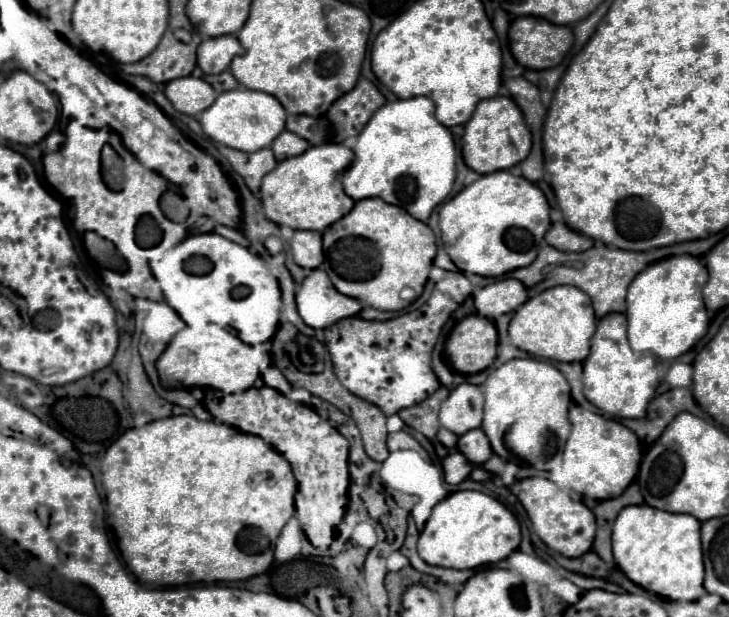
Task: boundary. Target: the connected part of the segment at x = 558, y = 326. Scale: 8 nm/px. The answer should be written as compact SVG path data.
M553 286L529 298L519 306L509 322L509 338L519 348L539 358L557 362L581 362L589 354L591 336L595 334L595 314L591 298L575 286Z

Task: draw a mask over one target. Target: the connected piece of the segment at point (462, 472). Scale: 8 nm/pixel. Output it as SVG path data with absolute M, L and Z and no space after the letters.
M451 452L449 456L445 456L441 464L443 464L447 484L463 482L473 470L473 466L467 462L467 458L463 458L463 454L459 454L459 452Z

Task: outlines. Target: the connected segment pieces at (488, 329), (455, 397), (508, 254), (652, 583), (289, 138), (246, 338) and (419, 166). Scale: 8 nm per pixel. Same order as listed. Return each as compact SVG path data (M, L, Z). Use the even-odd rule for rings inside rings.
M473 314L453 328L445 348L453 370L459 374L477 374L493 364L495 346L497 328L493 322Z
M461 384L443 402L439 422L443 428L461 436L467 430L479 428L483 420L483 392L479 386Z
M507 170L481 176L440 206L438 214L443 248L453 264L461 272L493 278L529 266L551 224L543 192L523 176L513 176Z
M647 504L641 506L627 506L619 512L613 524L613 556L617 566L623 574L635 582L637 586L645 588L667 600L697 600L705 594L703 588L703 554L701 554L701 522L691 518L689 514L671 514L665 510L655 510Z
M287 130L281 132L281 134L273 140L273 144L271 144L271 150L273 150L277 162L281 162L281 160L285 160L285 158L291 158L291 156L299 156L299 154L303 154L307 148L309 148L307 140L299 138L297 134L291 134L291 132L287 132Z
M215 232L191 236L179 242L175 248L171 248L167 256L163 256L159 262L153 264L153 276L157 278L163 290L163 300L181 316L181 320L187 326L197 326L197 324L207 324L207 322L227 324L235 328L237 336L245 344L251 344L251 346L267 342L277 330L279 310L281 310L281 290L279 290L277 280L269 274L265 262L257 254L249 252L247 248Z
M427 96L381 106L361 130L353 152L355 162L343 176L343 190L353 200L375 196L401 206L421 222L449 196L455 182L455 142L449 128L437 122L435 104Z

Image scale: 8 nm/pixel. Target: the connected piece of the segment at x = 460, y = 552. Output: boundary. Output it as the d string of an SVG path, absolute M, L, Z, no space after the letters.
M459 490L433 508L433 514L419 536L417 550L427 564L465 570L507 558L517 550L519 540L519 522L499 500L477 490Z

